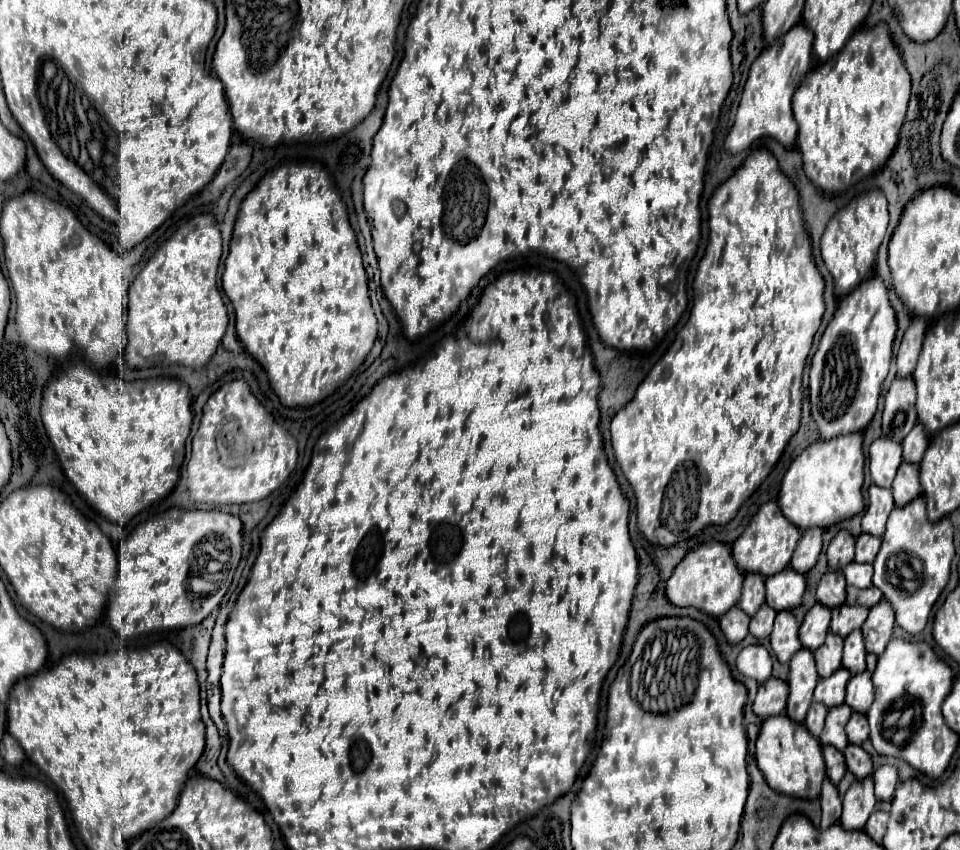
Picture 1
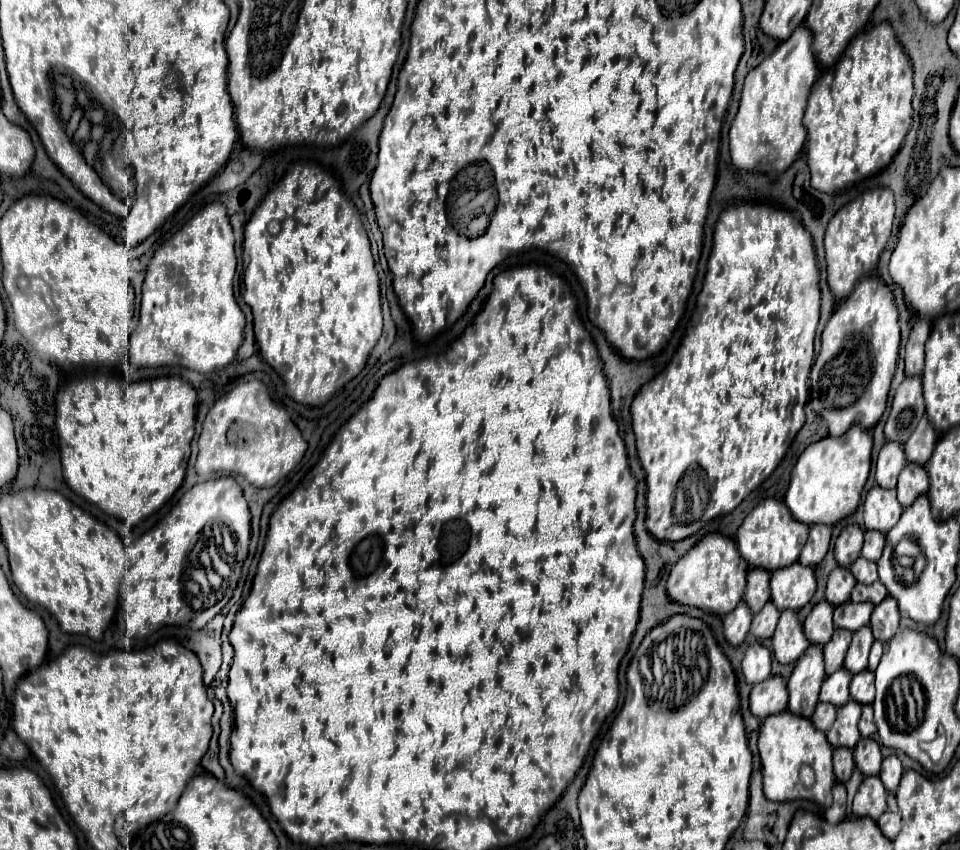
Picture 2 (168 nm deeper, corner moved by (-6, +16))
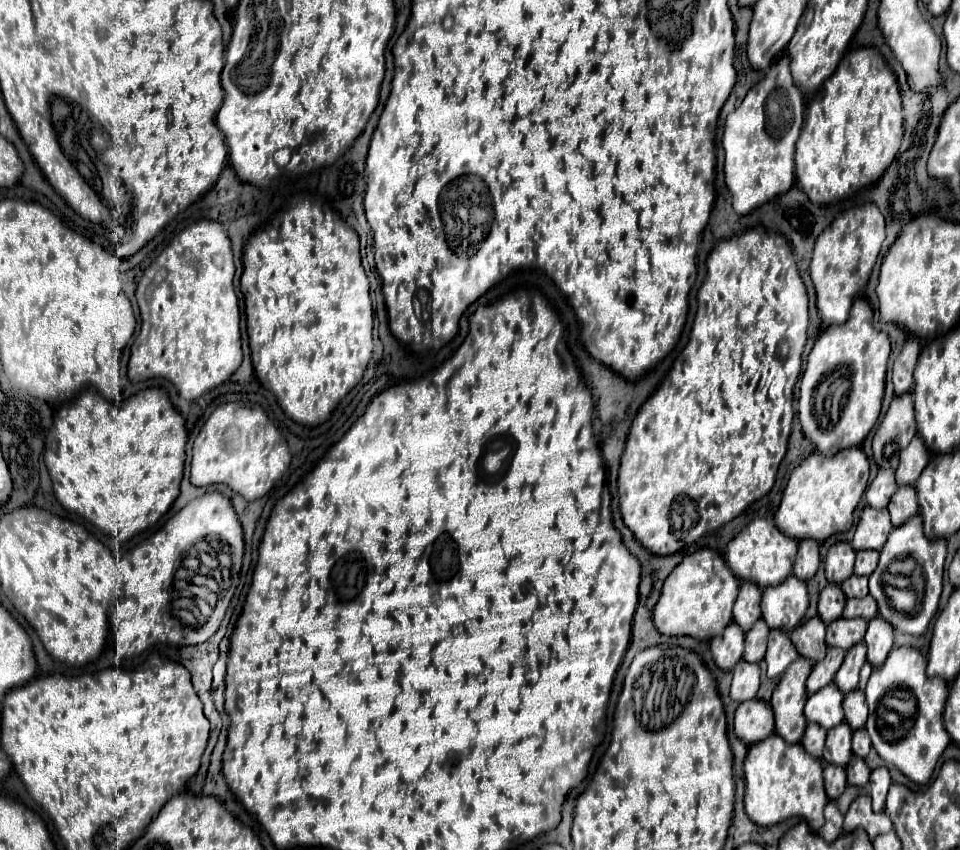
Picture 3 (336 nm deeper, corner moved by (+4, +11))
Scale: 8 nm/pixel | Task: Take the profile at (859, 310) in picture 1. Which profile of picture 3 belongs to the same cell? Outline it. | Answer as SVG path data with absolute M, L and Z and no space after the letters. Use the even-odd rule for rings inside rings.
M855 299L849 321L825 329L813 345L807 371L801 379L797 415L803 435L823 455L835 455L847 447L859 447L869 435L881 413L885 391L887 359L891 351L889 337L871 325L873 309L867 299Z

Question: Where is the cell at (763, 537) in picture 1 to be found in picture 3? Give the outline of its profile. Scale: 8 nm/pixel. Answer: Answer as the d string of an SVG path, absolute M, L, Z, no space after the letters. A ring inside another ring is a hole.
M767 517L751 521L735 539L729 541L725 551L725 563L729 565L733 575L743 581L753 581L761 589L785 581L785 577L789 577L793 571L795 557L797 557L797 541L783 535L775 527L775 523Z

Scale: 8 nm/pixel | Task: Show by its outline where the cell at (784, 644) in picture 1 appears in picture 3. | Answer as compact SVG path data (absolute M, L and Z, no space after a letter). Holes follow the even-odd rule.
M773 629L769 633L769 645L767 645L767 655L765 655L767 677L771 677L771 679L781 677L797 657L799 657L799 653L791 645L789 635L783 633L783 631Z

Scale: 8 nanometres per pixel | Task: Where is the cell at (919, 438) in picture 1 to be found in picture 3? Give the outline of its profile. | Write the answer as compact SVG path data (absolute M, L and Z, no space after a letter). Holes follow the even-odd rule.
M915 437L907 449L903 449L901 453L901 461L899 467L895 471L897 475L897 485L915 485L915 481L919 479L919 475L923 473L925 465L929 463L929 449L925 449L925 443L921 441L921 437Z

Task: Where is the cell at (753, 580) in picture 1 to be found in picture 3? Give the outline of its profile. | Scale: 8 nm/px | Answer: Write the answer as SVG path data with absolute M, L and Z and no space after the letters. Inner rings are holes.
M745 581L745 583L741 583L739 597L735 601L733 621L747 633L759 617L761 617L761 589L757 589L757 585Z

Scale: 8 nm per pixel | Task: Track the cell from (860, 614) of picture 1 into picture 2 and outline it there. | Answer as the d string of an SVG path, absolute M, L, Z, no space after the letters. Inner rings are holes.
M845 602L845 604L839 604L835 608L835 626L837 628L845 628L845 630L859 630L861 626L867 626L869 624L869 616L873 612L873 604L871 602Z

